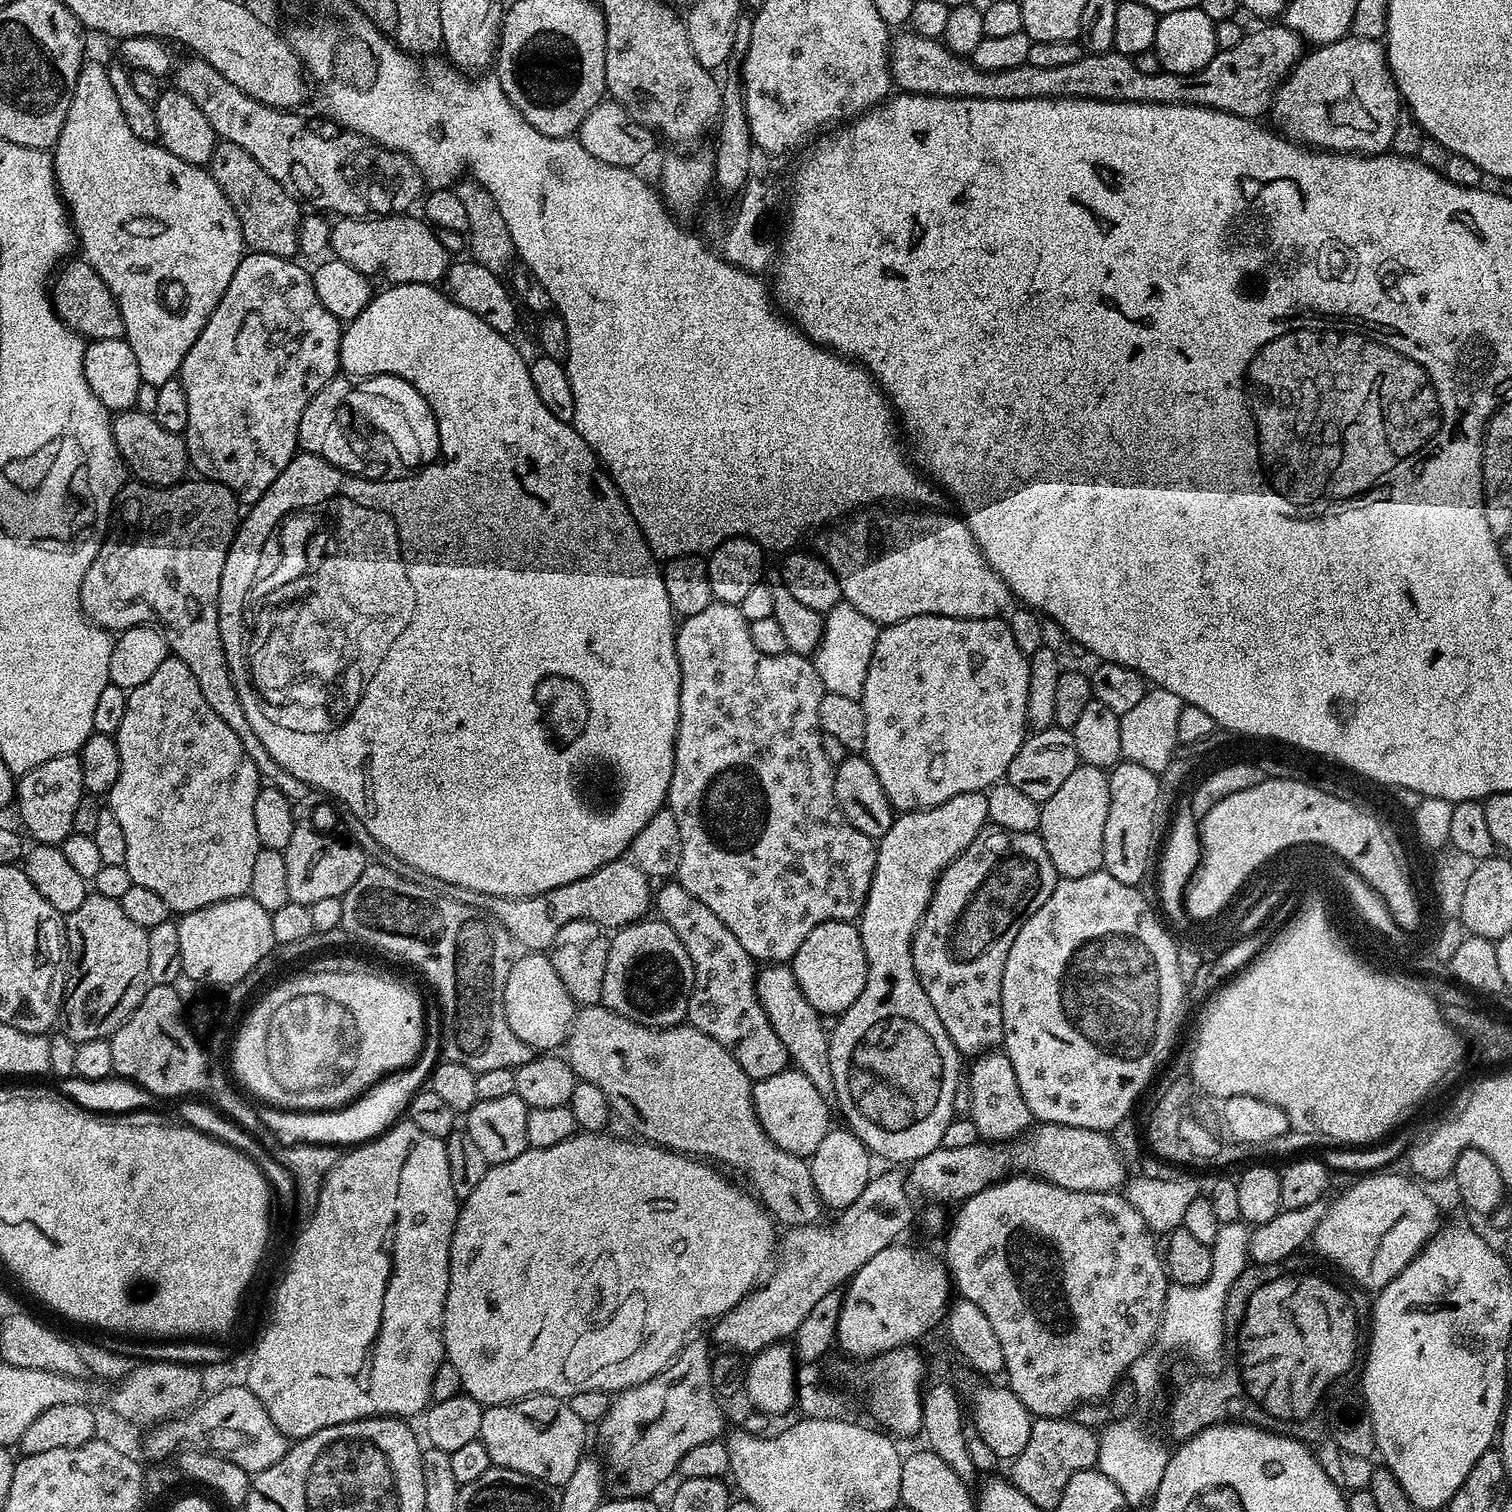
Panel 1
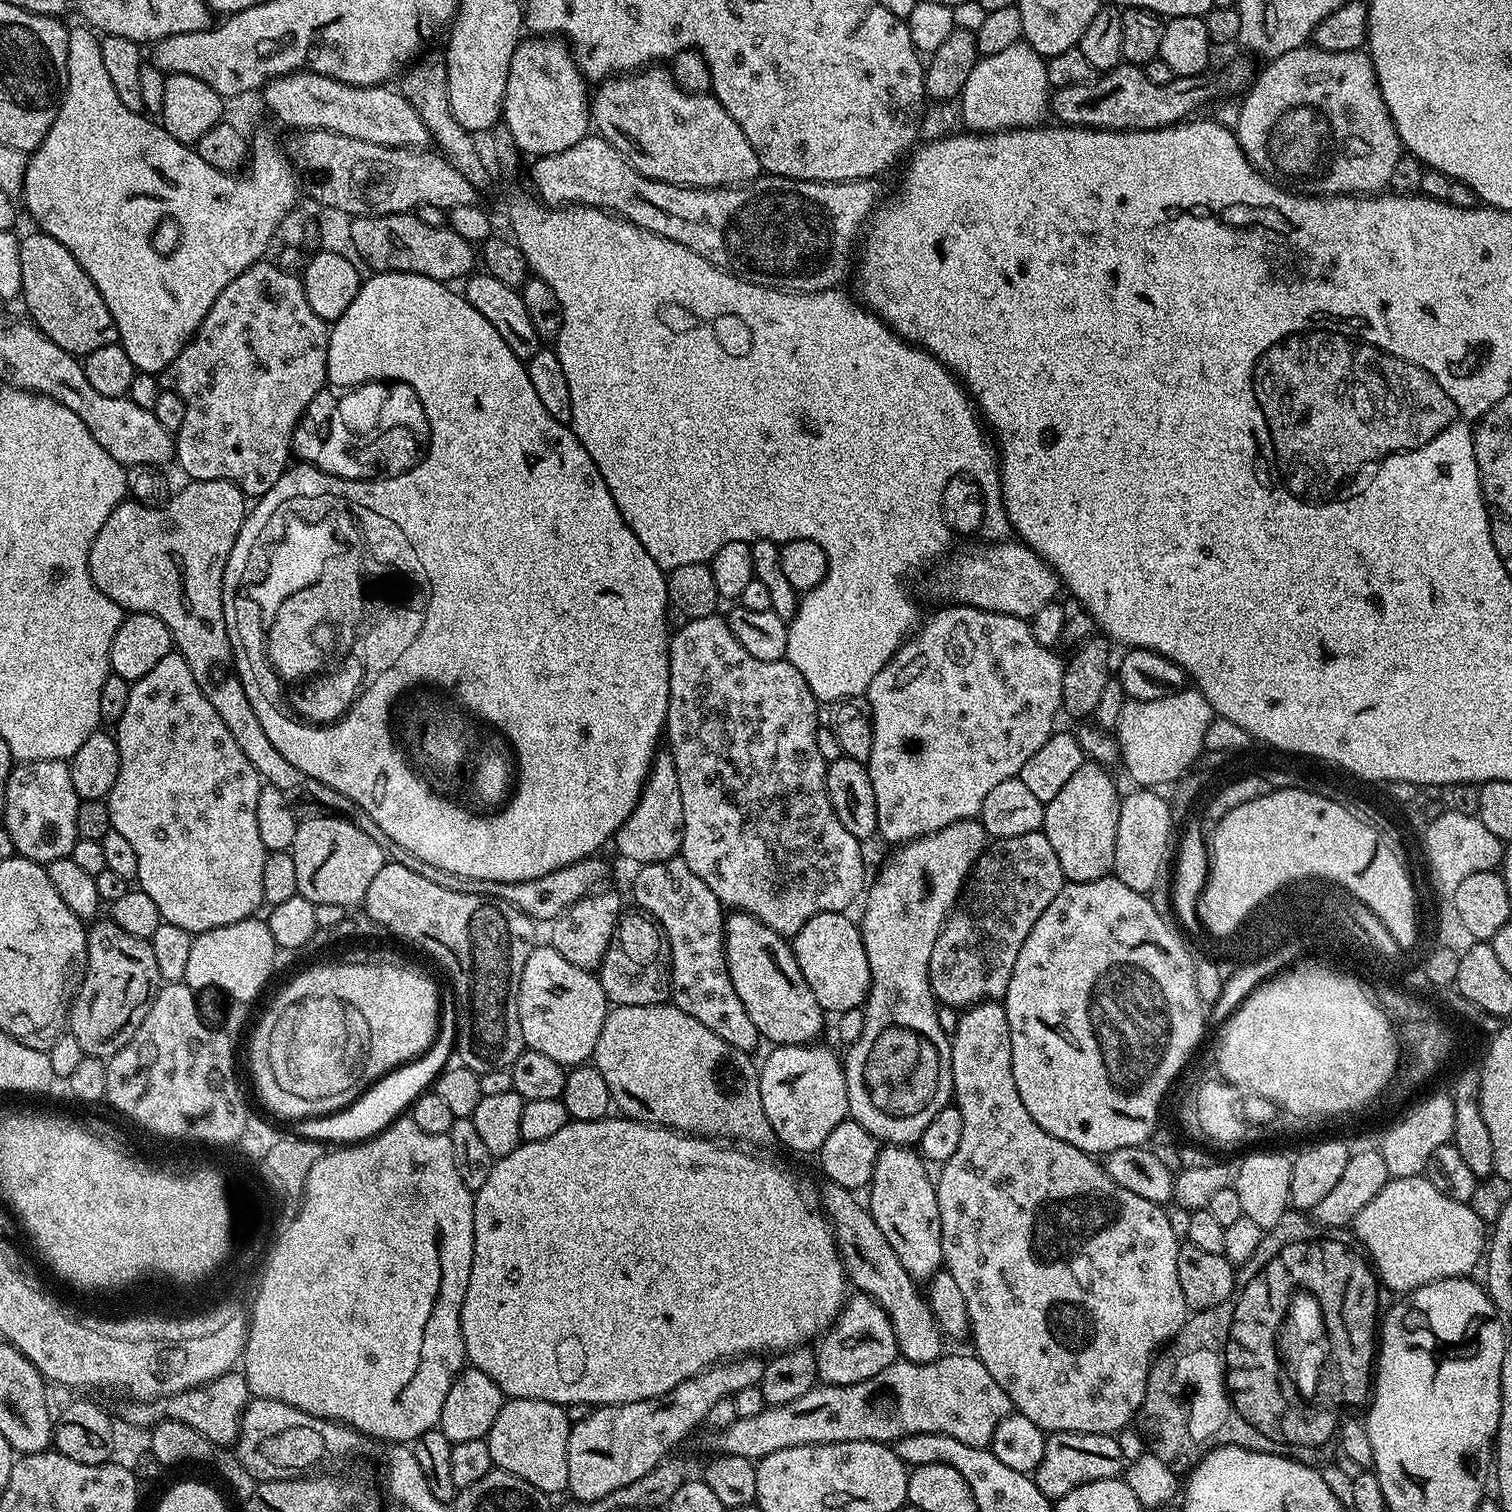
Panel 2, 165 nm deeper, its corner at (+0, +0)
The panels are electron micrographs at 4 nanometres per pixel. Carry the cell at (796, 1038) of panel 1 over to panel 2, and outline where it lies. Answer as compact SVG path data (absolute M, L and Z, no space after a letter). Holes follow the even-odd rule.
M733 911L724 922L724 953L734 991L742 998L750 1022L758 1026L769 1045L810 1044L821 1039L826 1013L818 998L814 998L814 990L810 990L810 982L806 982L785 937L750 914Z

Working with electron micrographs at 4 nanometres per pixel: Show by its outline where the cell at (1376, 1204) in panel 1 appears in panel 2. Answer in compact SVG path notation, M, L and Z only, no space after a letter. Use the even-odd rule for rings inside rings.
M1427 1175L1398 1176L1389 1179L1382 1190L1356 1215L1354 1229L1359 1247L1366 1253L1379 1283L1396 1294L1407 1294L1416 1288L1433 1284L1446 1278L1468 1276L1476 1263L1486 1256L1486 1225L1474 1214L1471 1203L1463 1204L1438 1190L1428 1181Z

